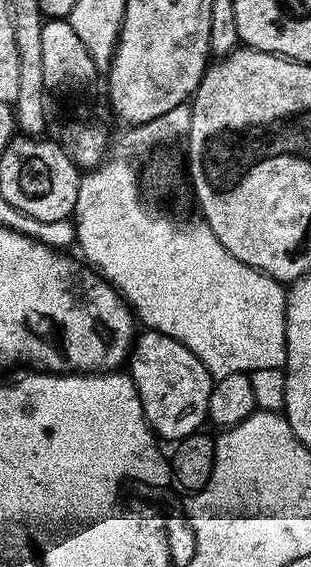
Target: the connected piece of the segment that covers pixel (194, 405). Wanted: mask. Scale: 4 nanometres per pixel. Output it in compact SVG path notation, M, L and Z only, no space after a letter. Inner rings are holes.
M140 331L131 345L129 375L135 384L135 395L143 407L144 421L160 441L178 442L204 427L213 377L211 371L199 361L197 354L190 352L181 342L160 332Z

